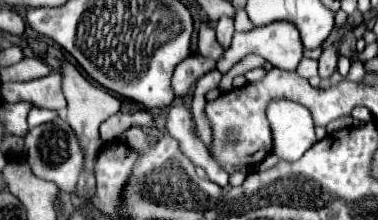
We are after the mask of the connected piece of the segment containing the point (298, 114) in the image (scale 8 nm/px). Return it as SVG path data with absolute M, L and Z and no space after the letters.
M272 100L266 108L272 130L272 154L294 162L316 144L314 120L308 108L290 100Z

